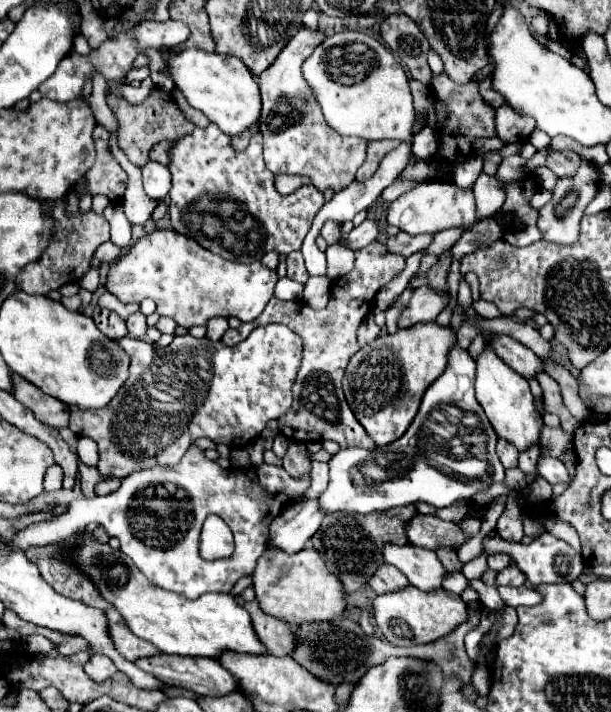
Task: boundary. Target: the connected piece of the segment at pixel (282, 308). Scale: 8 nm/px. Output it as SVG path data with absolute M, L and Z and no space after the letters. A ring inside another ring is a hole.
M373 241L373 245L367 245L355 251L353 271L331 283L329 305L323 311L317 311L303 301L281 301L273 297L271 303L267 303L267 307L257 319L241 323L241 327L237 329L225 331L221 339L221 343L225 345L237 345L255 327L267 325L267 323L283 323L303 339L301 367L299 367L295 387L293 387L293 407L291 411L287 411L287 415L279 417L279 431L283 435L293 437L297 441L305 441L305 443L331 439L331 441L337 441L343 449L345 447L363 447L363 449L375 447L375 443L369 439L369 435L357 423L353 411L349 409L343 395L341 379L343 379L349 359L359 351L357 329L363 323L365 315L371 311L371 301L375 293L393 277L397 277L403 269L405 269L405 257L391 255L383 243ZM321 323L329 323L329 325L321 327Z

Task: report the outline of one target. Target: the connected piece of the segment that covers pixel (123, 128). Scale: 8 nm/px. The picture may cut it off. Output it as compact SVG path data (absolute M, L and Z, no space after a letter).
M153 87L149 97L141 105L126 106L125 102L121 102L119 111L117 95L107 93L106 99L119 121L117 143L121 147L121 151L129 157L129 161L135 163L137 167L143 167L143 163L147 163L147 153L155 143L159 143L163 139L179 139L195 129L195 125L185 119L183 111L179 111L179 105L175 103L175 99L171 95L167 95L167 91L163 91L161 87Z

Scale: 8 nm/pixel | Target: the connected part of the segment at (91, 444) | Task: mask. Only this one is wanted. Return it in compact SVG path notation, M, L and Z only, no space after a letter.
M89 437L79 439L79 449L77 449L77 453L79 453L79 459L81 459L85 465L95 467L95 463L97 463L97 459L99 459L99 451L97 451L97 443L95 443L93 439L89 439Z

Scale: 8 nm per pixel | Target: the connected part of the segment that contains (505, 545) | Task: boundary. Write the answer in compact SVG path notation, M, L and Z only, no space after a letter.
M489 531L483 539L483 553L485 555L507 553L533 585L539 585L539 583L573 583L579 579L579 575L583 573L583 567L585 567L583 557L571 545L567 545L565 541L561 541L549 533L535 537L531 543L519 543L519 541L503 539L497 531Z

